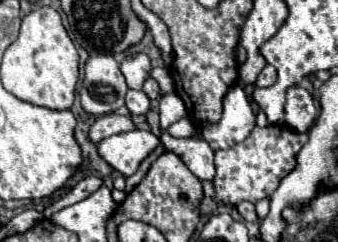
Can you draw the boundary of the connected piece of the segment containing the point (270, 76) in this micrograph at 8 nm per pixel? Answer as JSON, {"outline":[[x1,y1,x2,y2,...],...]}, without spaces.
{"outline":[[268,64,268,66,260,72,260,76,258,76,258,80,256,80,256,86,272,86,274,82,276,82,276,68]]}

